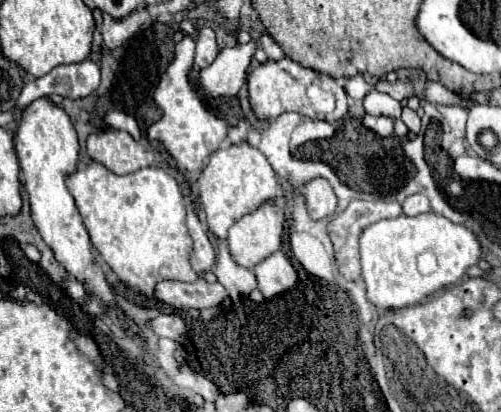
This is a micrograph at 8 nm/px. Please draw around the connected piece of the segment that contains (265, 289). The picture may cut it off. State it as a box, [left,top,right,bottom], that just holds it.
[255,250,297,300]

